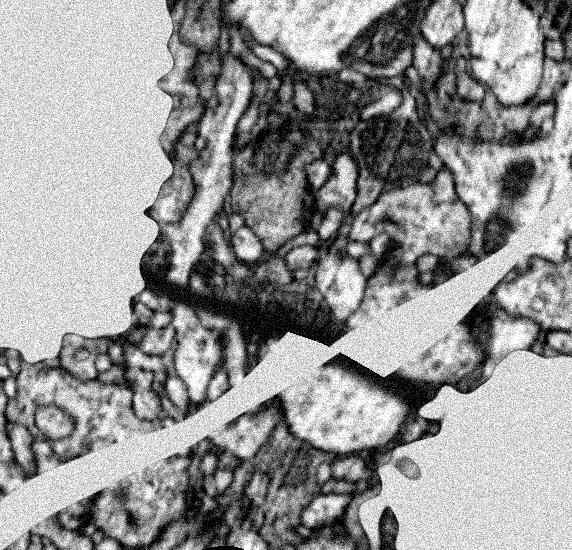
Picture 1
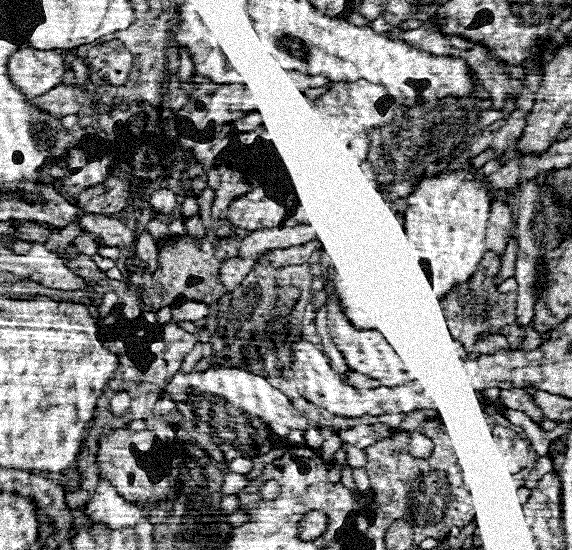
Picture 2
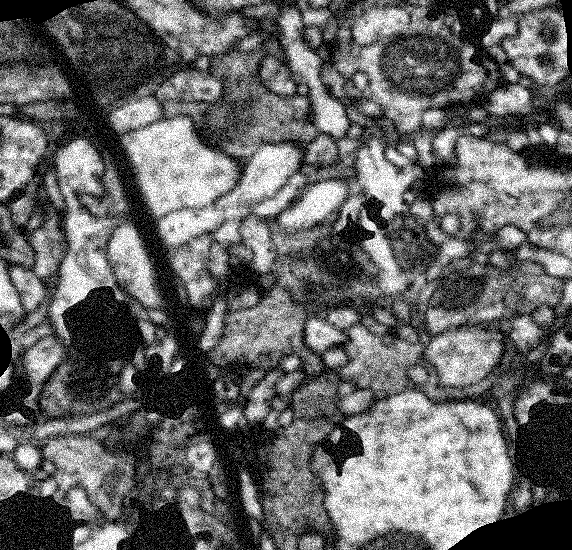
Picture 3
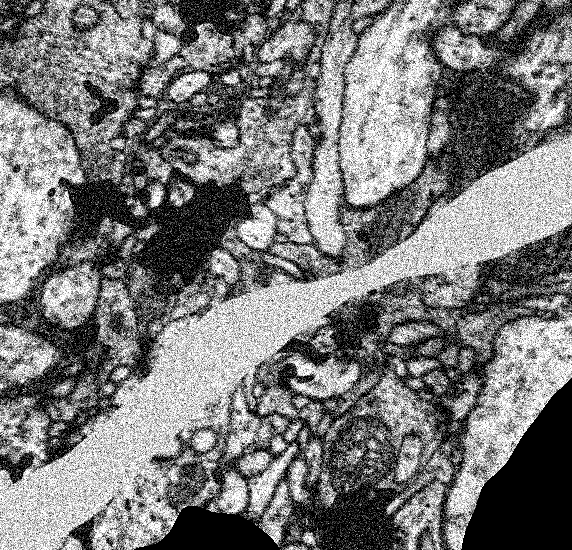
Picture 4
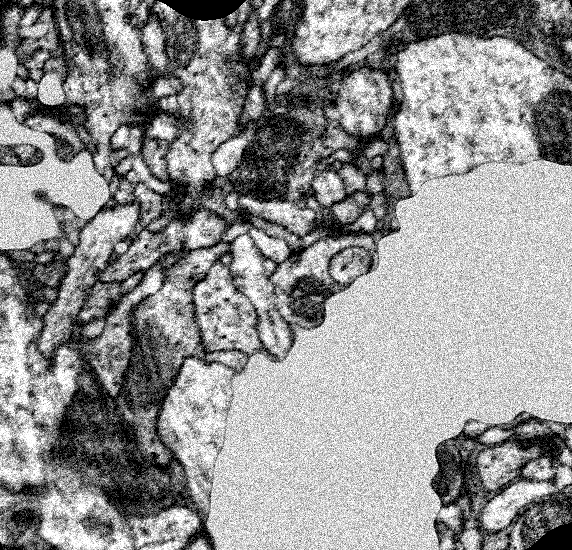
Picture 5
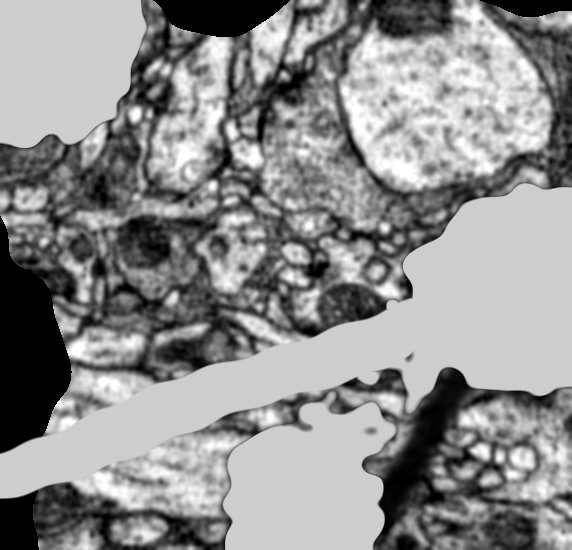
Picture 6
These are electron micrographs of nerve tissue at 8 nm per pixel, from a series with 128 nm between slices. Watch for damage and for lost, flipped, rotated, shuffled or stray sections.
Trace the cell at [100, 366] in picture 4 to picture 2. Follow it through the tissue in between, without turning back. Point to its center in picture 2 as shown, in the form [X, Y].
[191, 530]

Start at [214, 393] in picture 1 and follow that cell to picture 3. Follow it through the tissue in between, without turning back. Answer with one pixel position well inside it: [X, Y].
[321, 151]

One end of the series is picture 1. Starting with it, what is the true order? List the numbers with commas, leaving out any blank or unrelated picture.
1, 2, 3, 4, 5, 6

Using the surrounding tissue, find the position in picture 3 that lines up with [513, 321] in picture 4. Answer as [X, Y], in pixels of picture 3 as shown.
[203, 24]

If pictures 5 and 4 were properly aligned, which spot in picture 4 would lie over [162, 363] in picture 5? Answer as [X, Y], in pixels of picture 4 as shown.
[386, 207]

